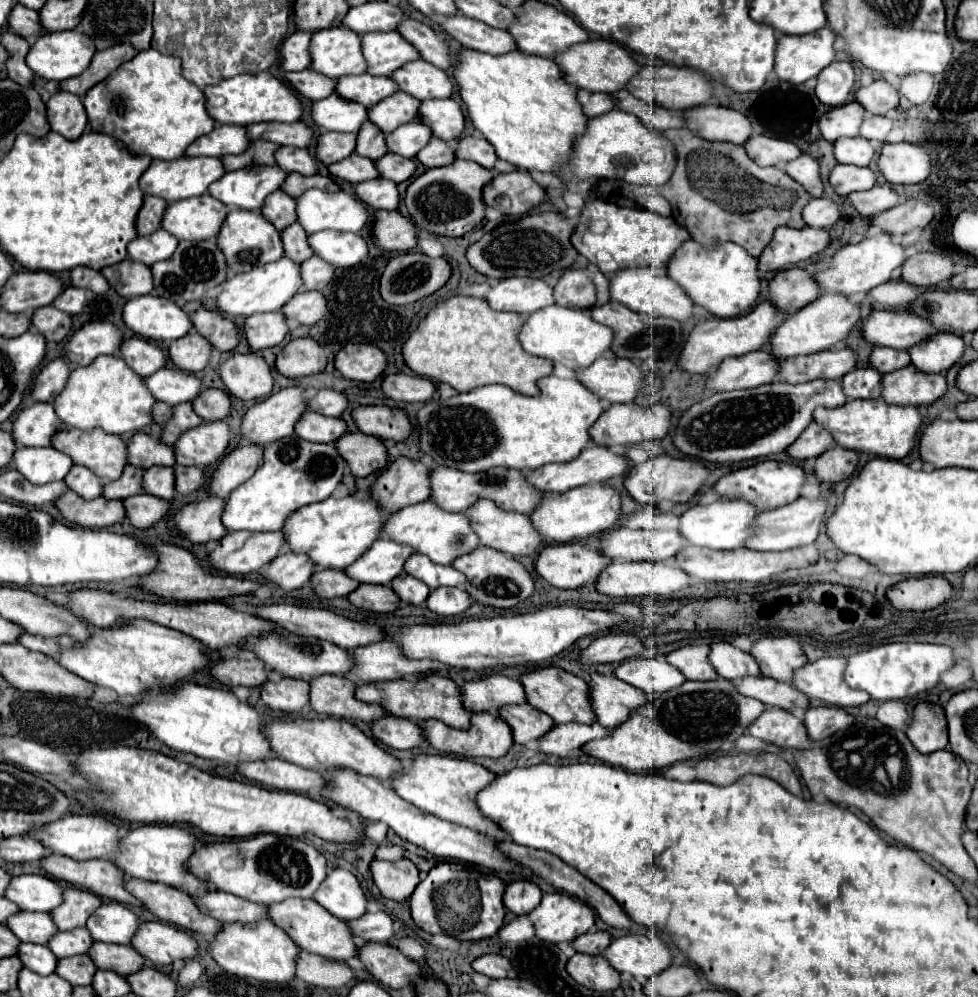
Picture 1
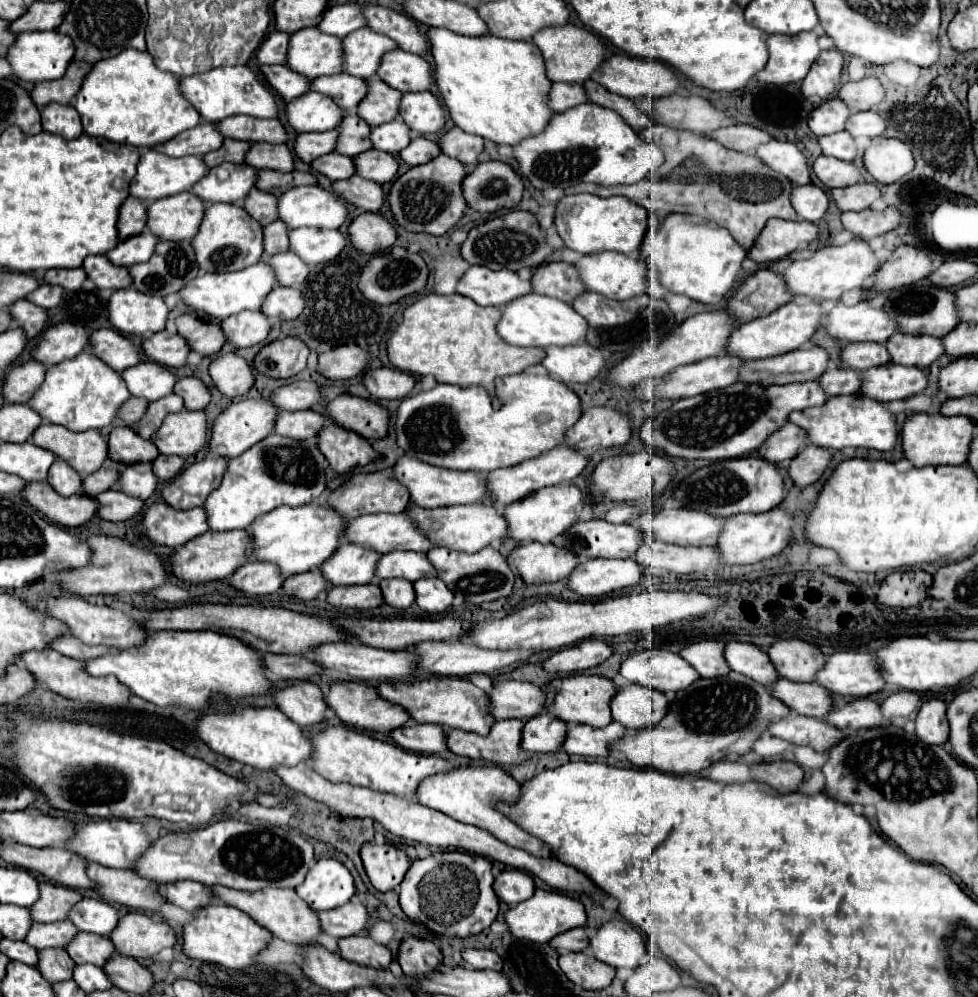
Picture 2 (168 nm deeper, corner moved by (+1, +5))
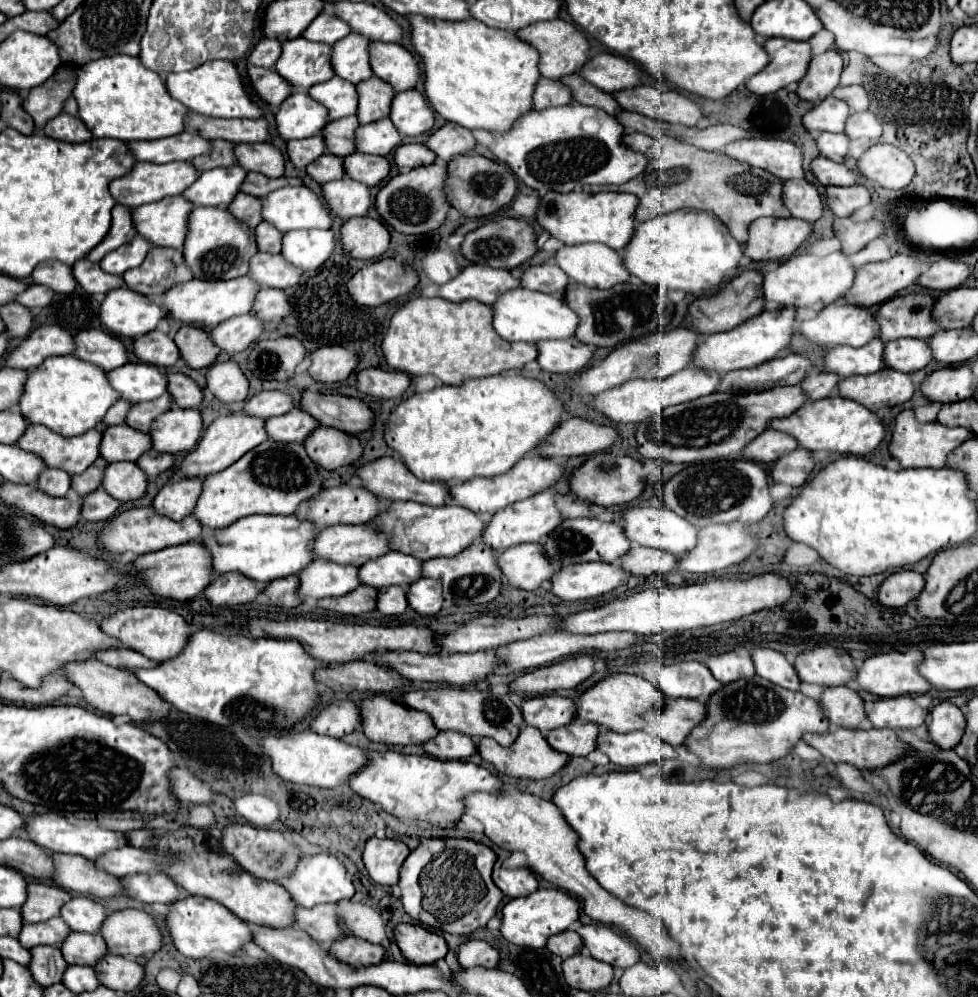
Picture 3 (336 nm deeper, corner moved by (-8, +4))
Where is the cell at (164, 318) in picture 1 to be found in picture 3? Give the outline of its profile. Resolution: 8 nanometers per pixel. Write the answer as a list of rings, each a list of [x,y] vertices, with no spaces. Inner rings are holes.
[[[125,286],[107,292],[99,308],[101,324],[111,334],[125,338],[137,338],[151,332],[161,318],[165,318],[161,306]]]

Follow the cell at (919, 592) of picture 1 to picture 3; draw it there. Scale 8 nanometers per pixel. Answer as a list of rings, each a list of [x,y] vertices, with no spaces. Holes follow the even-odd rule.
[[[895,572],[891,574],[877,592],[877,602],[887,608],[903,608],[911,598],[915,598],[925,586],[925,580],[919,572]]]

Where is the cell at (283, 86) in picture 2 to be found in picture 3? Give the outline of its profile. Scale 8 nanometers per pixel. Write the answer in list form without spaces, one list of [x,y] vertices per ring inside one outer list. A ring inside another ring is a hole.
[[[249,66],[247,74],[249,74],[249,82],[251,82],[253,90],[259,94],[259,98],[263,102],[267,102],[271,106],[279,106],[293,92],[291,84],[287,84],[287,80],[277,76],[275,70]]]

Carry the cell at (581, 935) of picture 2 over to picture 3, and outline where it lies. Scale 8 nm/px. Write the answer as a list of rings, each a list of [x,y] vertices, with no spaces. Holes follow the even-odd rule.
[[[561,932],[561,934],[555,934],[547,940],[547,950],[561,956],[561,958],[569,958],[569,956],[575,956],[579,954],[583,948],[583,940],[579,938],[577,932]]]

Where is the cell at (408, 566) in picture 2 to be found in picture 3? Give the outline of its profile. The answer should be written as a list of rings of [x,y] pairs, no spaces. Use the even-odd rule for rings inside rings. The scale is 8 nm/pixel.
[[[387,552],[379,560],[369,560],[359,568],[359,582],[371,588],[383,588],[383,586],[409,586],[415,580],[421,578],[421,560],[415,560],[413,556],[405,556],[401,552]]]

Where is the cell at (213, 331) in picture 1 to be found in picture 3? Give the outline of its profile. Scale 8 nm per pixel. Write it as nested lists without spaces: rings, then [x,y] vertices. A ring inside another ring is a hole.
[[[187,324],[181,326],[175,334],[175,344],[179,348],[181,360],[189,368],[209,368],[219,354],[219,348],[207,336],[207,330]]]

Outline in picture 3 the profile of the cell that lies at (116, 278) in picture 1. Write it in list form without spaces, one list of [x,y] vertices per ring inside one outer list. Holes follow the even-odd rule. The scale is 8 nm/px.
[[[79,260],[79,264],[73,264],[73,276],[75,276],[75,282],[89,294],[95,294],[95,292],[105,294],[111,288],[123,286],[121,276],[107,274],[101,270],[97,262],[89,262],[89,260]]]

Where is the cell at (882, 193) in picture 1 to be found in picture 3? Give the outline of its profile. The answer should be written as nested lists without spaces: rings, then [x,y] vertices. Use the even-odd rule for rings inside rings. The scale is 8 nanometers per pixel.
[[[853,184],[847,188],[827,186],[825,188],[825,202],[827,202],[827,208],[835,216],[849,216],[853,210],[867,206],[871,202],[871,194],[861,184]]]

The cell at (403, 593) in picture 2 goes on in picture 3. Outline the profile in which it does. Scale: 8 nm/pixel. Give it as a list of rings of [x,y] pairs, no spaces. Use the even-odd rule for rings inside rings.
[[[391,586],[391,588],[381,588],[377,592],[377,610],[385,616],[399,616],[407,608],[405,600],[405,590],[401,586]]]

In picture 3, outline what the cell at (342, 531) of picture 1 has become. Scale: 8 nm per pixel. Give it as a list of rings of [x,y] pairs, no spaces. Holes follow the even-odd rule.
[[[247,516],[231,524],[231,528],[223,528],[223,532],[211,532],[201,538],[201,544],[211,552],[211,566],[215,574],[239,572],[255,582],[267,584],[275,578],[285,578],[295,572],[301,572],[311,560],[311,544],[315,540],[315,526],[307,520],[297,520],[295,516]]]

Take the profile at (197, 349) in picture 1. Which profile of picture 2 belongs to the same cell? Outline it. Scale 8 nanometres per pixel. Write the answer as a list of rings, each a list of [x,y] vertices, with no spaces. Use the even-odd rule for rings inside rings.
[[[160,331],[154,333],[150,339],[144,339],[142,343],[144,353],[166,367],[182,367],[188,363],[188,353],[192,351],[190,345],[186,343],[186,339],[182,339],[182,335],[172,335],[168,331]]]

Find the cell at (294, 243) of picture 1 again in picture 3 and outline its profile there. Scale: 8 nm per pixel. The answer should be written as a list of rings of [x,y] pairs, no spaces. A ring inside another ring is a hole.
[[[261,222],[255,228],[255,240],[257,240],[259,252],[279,254],[281,252],[281,238],[283,238],[283,234],[275,226],[271,226],[269,222]]]

